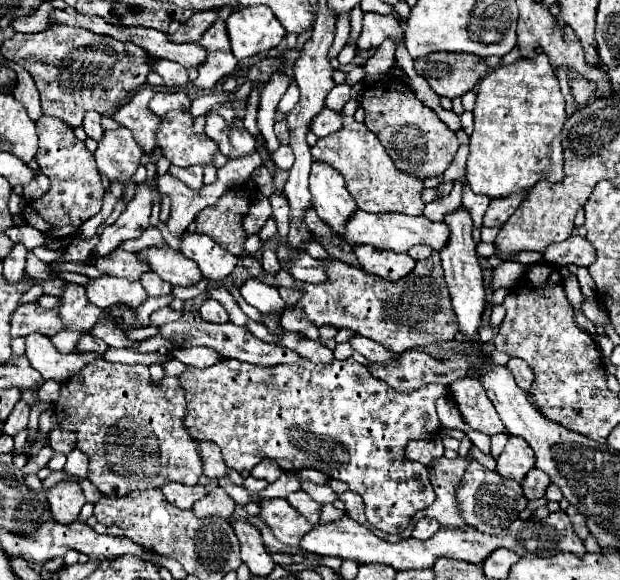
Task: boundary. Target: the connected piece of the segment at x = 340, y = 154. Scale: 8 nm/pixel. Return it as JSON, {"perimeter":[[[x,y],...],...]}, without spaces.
{"perimeter":[[[339,112],[343,118],[343,128],[337,130],[337,134],[329,134],[327,138],[319,138],[317,144],[311,148],[313,160],[317,162],[327,162],[329,166],[337,168],[347,184],[349,194],[353,196],[357,208],[365,212],[401,212],[409,216],[419,216],[425,208],[421,202],[421,190],[423,184],[419,178],[411,178],[409,174],[403,174],[401,170],[395,168],[393,160],[381,146],[379,138],[367,130],[365,124],[357,122],[353,116],[345,116]]]}

